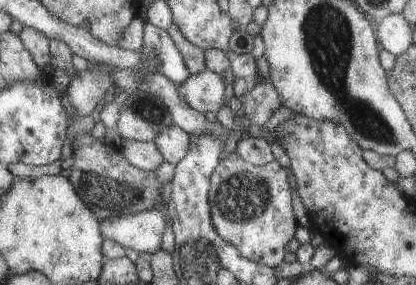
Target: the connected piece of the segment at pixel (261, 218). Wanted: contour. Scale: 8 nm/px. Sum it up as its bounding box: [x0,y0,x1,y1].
[210,152,297,268]

